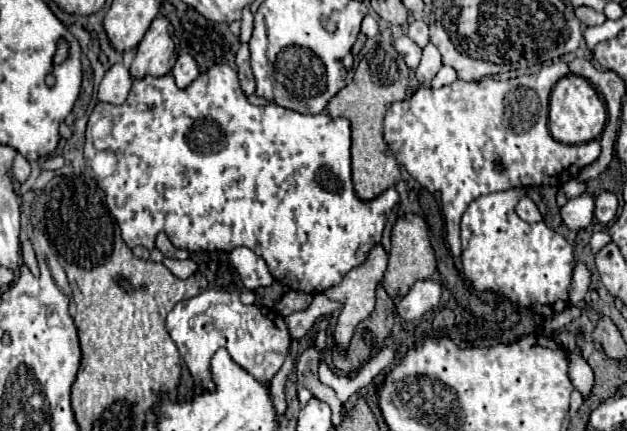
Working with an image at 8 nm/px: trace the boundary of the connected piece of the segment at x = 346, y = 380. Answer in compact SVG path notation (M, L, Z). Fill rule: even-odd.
M381 348L379 354L375 354L367 364L361 366L359 372L355 372L353 376L337 376L333 374L325 362L321 362L321 370L319 370L319 378L323 380L323 384L331 386L335 390L335 394L344 404L351 394L355 394L357 390L365 388L367 384L371 384L371 380L385 368L391 364L393 360L393 348ZM325 364L325 370L323 370Z

